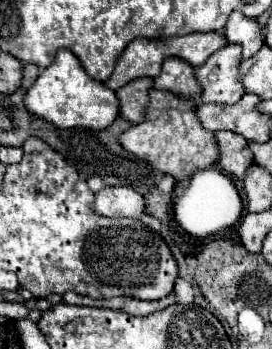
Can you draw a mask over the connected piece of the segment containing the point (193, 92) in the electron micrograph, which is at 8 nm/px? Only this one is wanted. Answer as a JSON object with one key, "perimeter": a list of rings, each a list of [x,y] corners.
{"perimeter":[[[168,57],[164,61],[162,73],[154,79],[154,87],[194,99],[196,103],[200,99],[200,85],[194,75],[194,67],[190,67],[190,63],[182,61],[180,57]]]}

